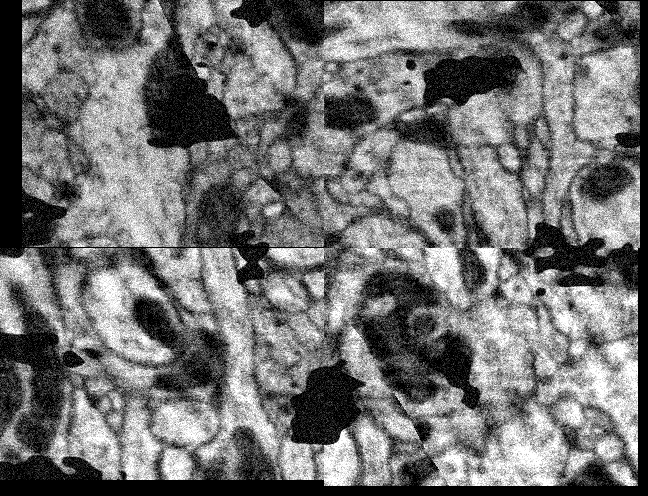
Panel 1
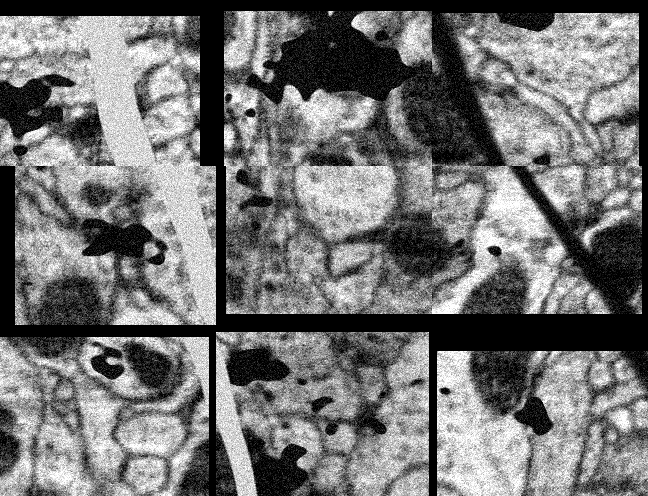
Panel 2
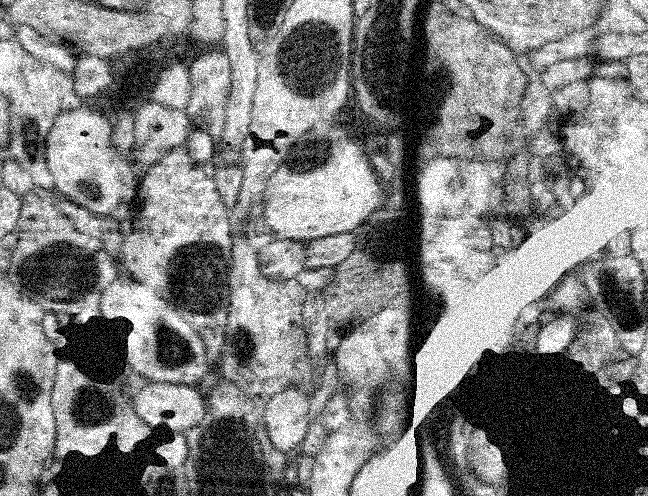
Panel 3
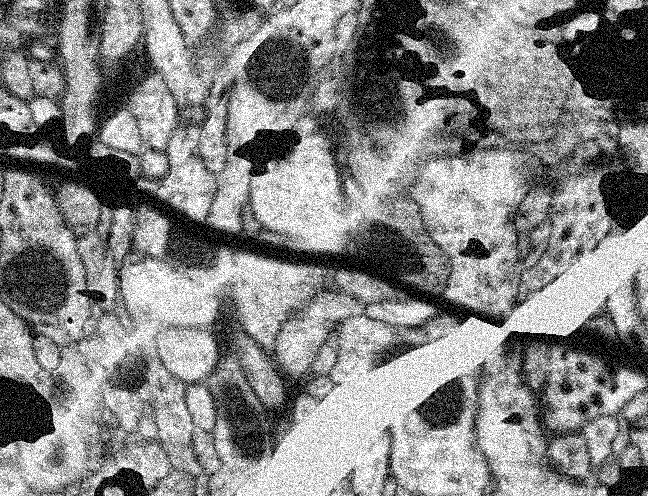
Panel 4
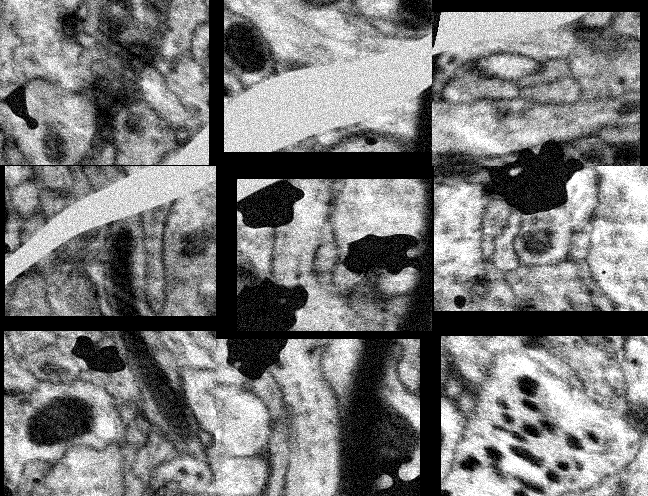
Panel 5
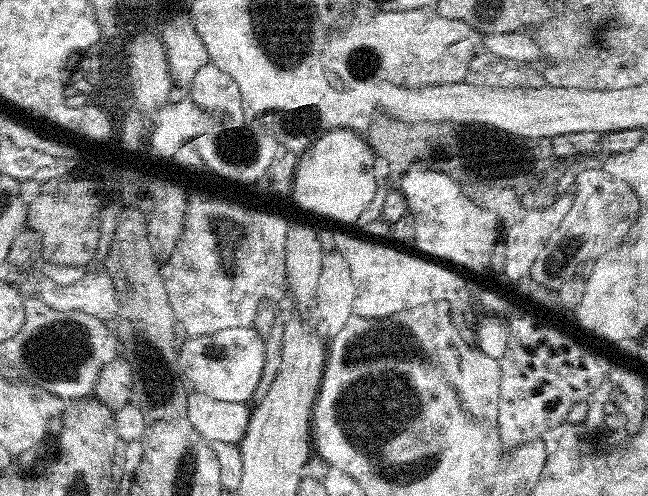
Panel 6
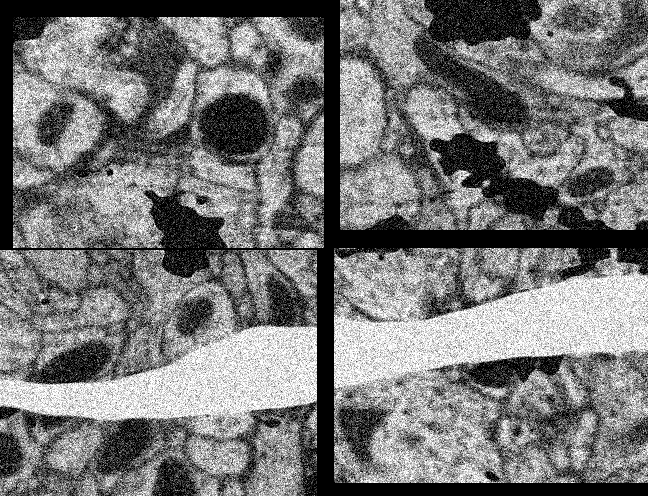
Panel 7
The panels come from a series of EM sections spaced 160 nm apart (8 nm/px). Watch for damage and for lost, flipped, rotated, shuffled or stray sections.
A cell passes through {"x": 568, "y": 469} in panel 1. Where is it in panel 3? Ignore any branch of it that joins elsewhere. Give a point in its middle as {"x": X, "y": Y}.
{"x": 616, "y": 283}

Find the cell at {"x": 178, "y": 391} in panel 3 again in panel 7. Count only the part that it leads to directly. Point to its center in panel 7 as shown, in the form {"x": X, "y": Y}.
{"x": 234, "y": 458}

